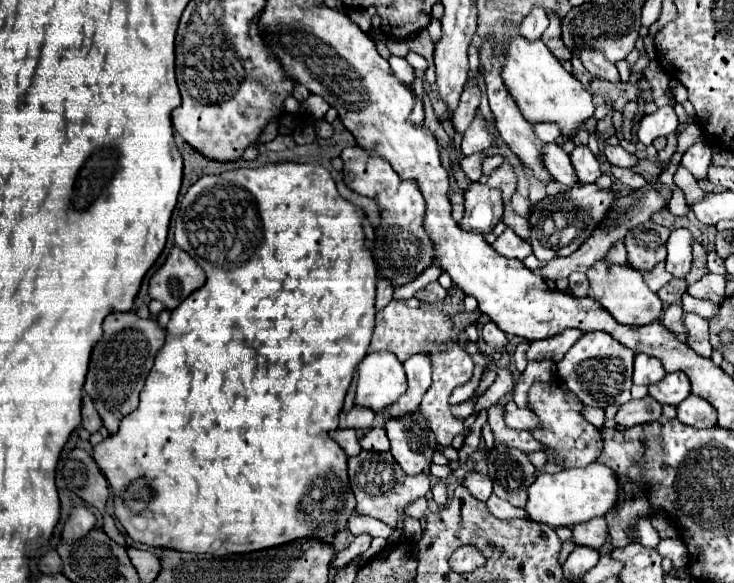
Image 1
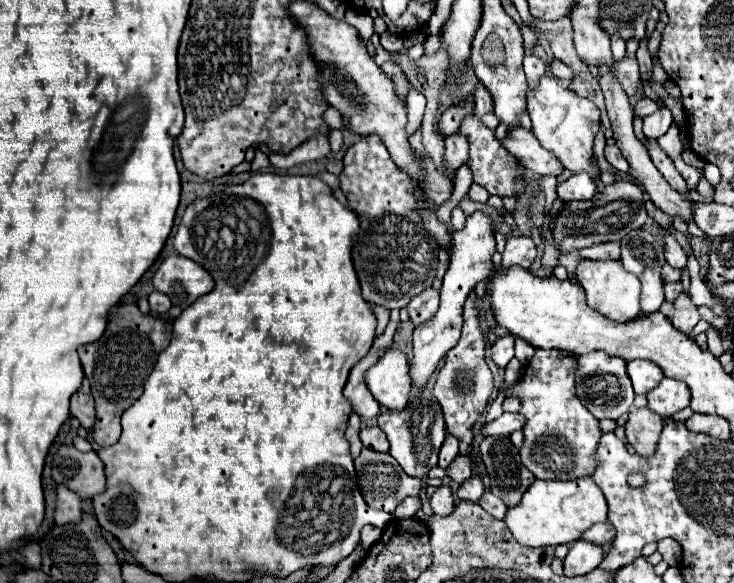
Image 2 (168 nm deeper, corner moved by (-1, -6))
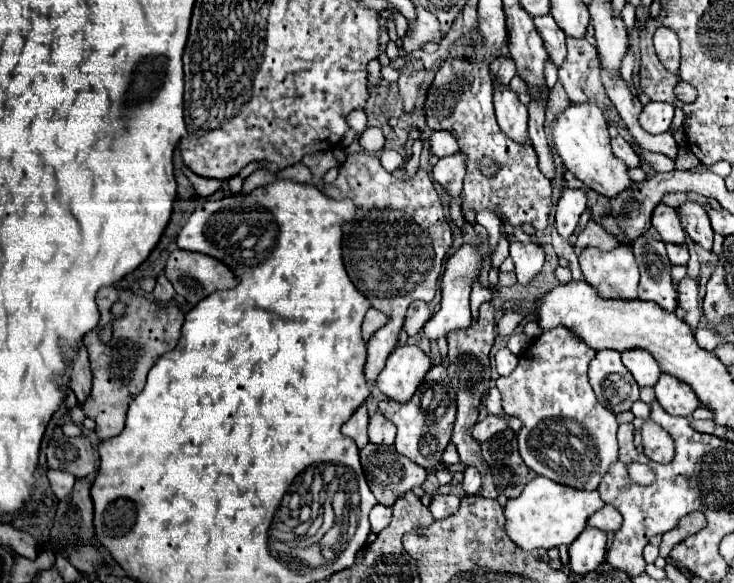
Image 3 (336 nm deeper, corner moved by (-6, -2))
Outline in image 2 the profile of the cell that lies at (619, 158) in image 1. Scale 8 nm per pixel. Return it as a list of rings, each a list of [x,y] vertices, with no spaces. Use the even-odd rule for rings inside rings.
[[[605,146],[605,158],[607,158],[607,162],[609,162],[615,170],[619,170],[619,172],[629,172],[629,164],[627,164],[627,160],[621,156],[621,150],[619,150],[617,146]]]

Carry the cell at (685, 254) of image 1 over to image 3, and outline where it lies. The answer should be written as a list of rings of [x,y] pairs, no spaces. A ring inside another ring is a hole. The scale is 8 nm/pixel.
[[[658,204],[654,208],[652,214],[652,226],[658,230],[658,234],[662,236],[662,240],[666,244],[676,244],[676,246],[684,246],[686,240],[686,232],[678,220],[678,214],[674,212],[674,208]]]

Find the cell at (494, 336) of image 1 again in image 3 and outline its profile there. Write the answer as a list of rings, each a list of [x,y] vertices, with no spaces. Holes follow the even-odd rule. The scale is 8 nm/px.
[[[508,348],[498,350],[494,360],[496,360],[496,370],[498,370],[498,374],[500,374],[500,376],[510,374],[510,372],[516,368],[516,364],[518,364],[518,358],[516,358]]]

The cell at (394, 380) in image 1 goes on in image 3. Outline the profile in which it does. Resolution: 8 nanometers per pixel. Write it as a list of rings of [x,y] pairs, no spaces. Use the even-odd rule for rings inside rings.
[[[402,344],[390,354],[386,368],[376,380],[376,386],[384,396],[404,404],[410,400],[410,396],[414,396],[428,370],[430,360],[420,348]]]

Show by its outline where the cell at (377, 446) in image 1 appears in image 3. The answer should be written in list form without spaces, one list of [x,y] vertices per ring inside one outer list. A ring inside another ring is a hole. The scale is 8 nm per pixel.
[[[380,412],[374,414],[370,418],[370,426],[368,426],[368,436],[372,444],[380,444],[380,446],[392,446],[394,444],[394,436],[396,436],[396,428],[390,420],[386,420]]]

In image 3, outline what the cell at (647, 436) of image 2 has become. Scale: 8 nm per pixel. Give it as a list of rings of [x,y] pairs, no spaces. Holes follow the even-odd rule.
[[[650,418],[642,426],[644,454],[654,462],[670,462],[674,458],[674,440],[670,434]]]

